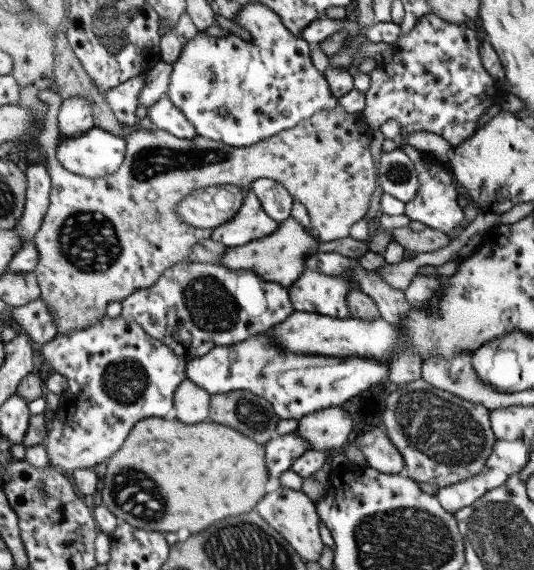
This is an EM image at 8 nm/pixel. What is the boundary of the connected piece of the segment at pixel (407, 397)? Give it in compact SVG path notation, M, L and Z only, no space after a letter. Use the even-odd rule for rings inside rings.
M417 379L398 386L386 398L386 409L382 423L392 445L402 455L404 471L402 476L416 481L438 485L440 488L464 482L480 474L493 451L495 435L491 428L490 410L481 403L466 401L449 391L442 391L430 385L425 379Z

